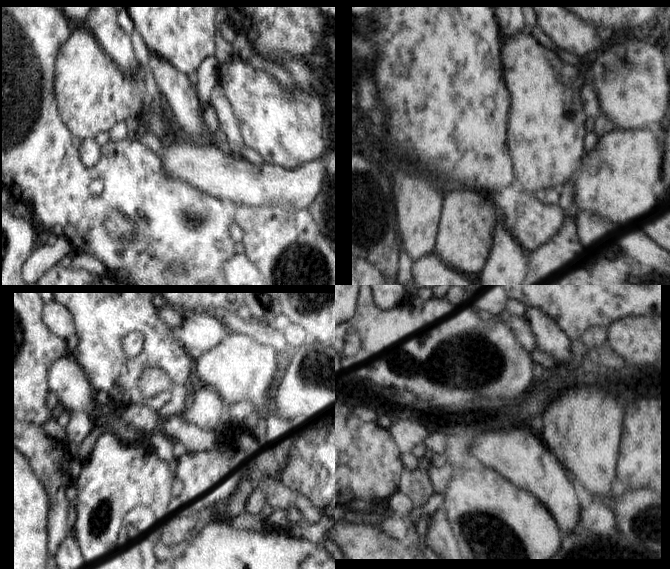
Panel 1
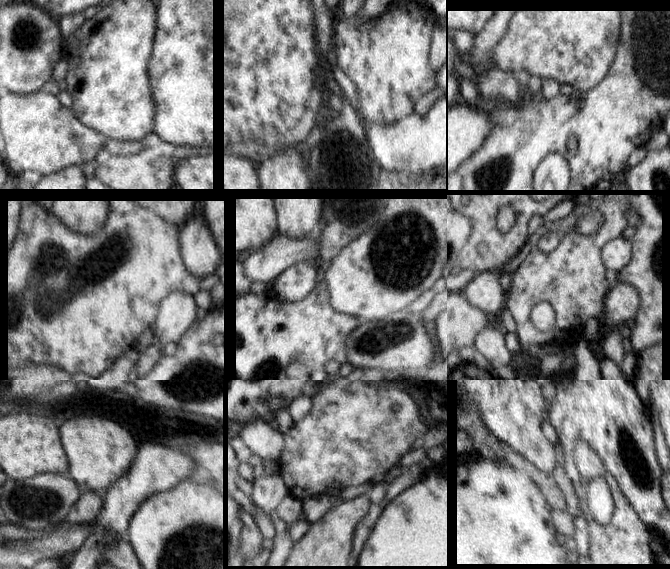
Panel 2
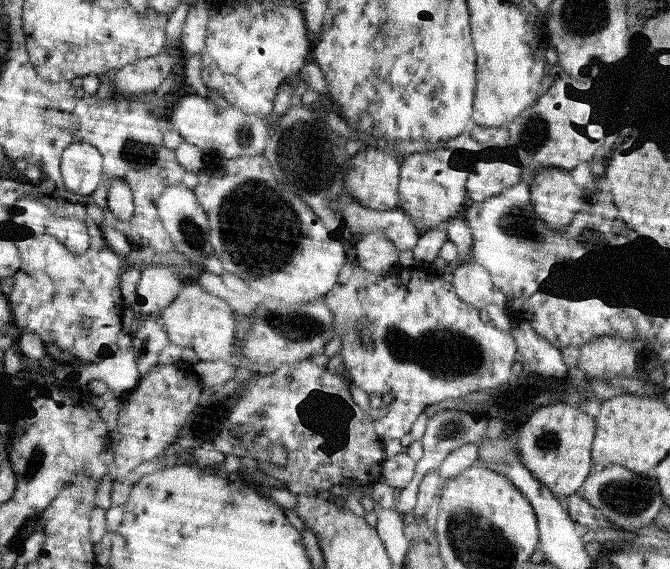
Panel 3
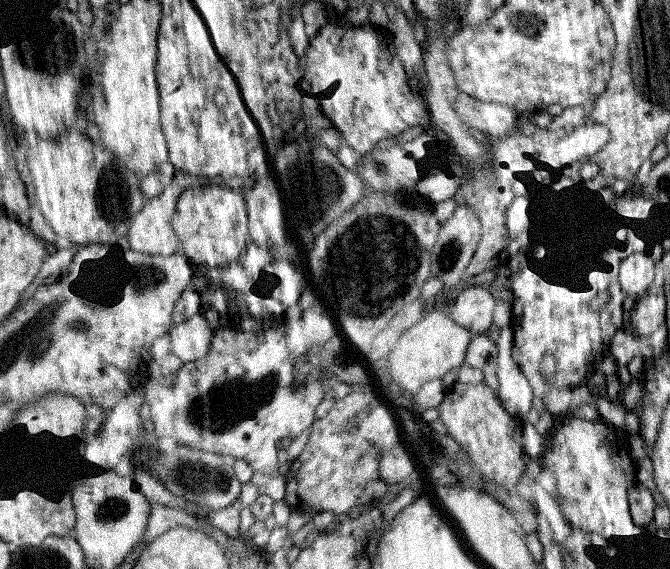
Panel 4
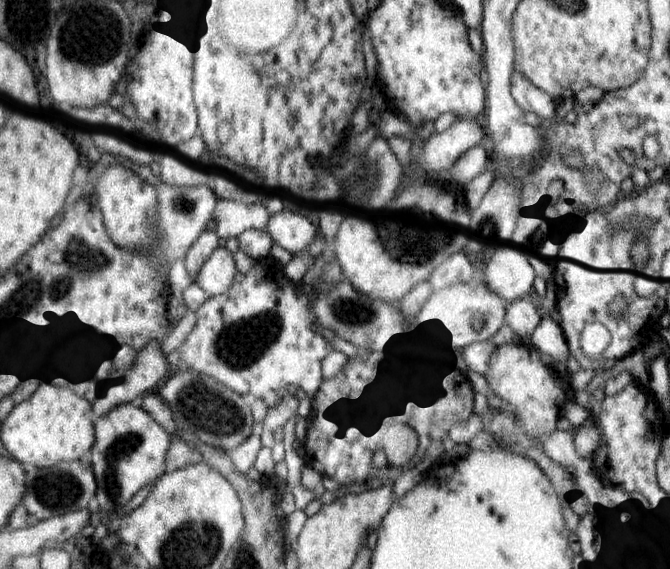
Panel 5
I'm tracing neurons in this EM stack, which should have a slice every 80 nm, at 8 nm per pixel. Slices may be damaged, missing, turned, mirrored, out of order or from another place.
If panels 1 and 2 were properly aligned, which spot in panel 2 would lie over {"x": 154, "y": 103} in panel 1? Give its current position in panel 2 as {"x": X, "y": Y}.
{"x": 506, "y": 59}

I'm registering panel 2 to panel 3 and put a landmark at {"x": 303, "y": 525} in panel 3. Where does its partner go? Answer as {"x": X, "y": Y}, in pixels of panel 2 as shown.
{"x": 372, "y": 519}

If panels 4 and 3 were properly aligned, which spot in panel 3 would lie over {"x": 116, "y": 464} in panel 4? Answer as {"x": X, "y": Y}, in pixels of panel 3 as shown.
{"x": 541, "y": 405}

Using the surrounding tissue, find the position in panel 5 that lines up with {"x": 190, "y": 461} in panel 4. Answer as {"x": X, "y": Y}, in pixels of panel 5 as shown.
{"x": 204, "y": 397}

